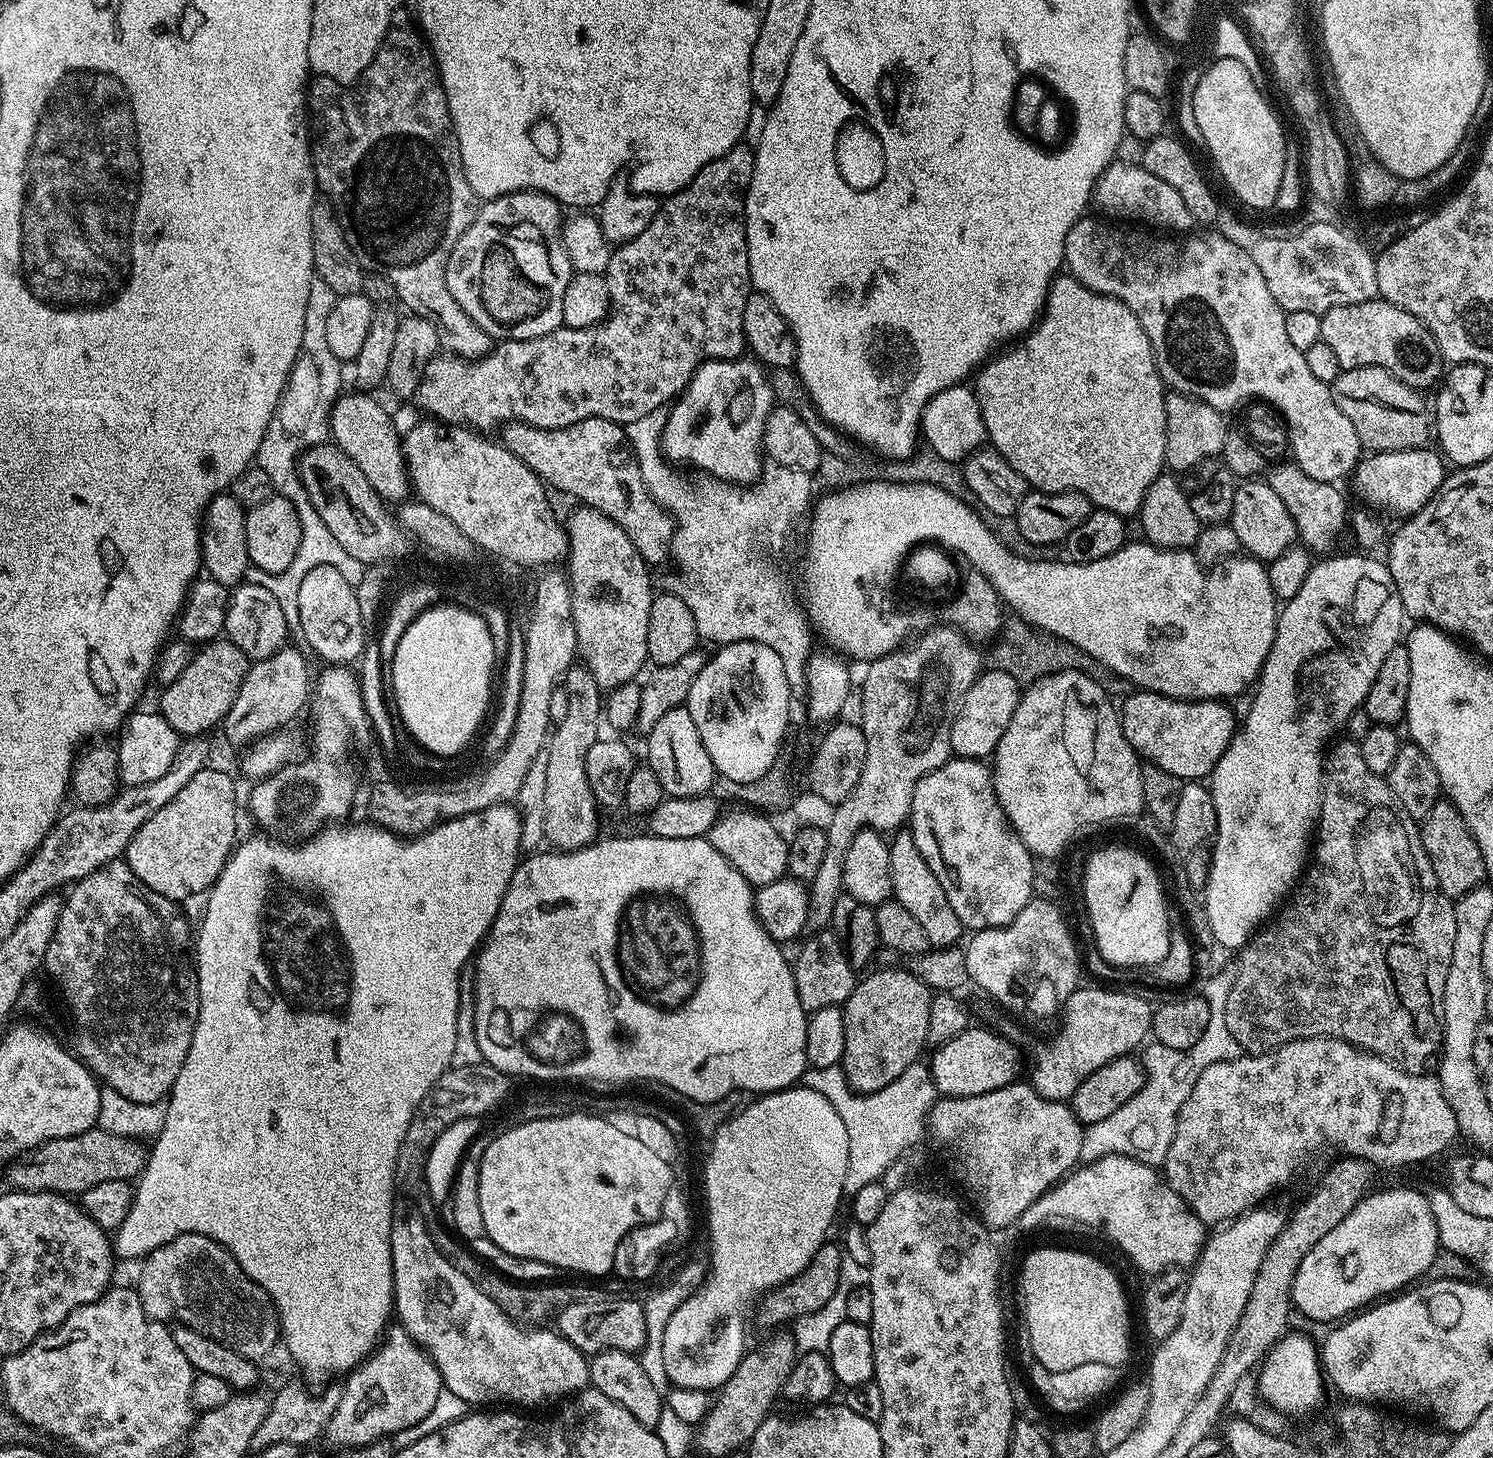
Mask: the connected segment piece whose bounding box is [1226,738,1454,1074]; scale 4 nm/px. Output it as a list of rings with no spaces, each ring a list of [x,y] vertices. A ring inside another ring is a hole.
[[[1349,738],[1342,740],[1341,744],[1333,743],[1326,752],[1324,792],[1320,795],[1320,819],[1314,833],[1314,851],[1311,853],[1310,863],[1303,873],[1302,883],[1295,895],[1279,909],[1275,919],[1263,930],[1257,931],[1252,939],[1239,949],[1240,961],[1234,965],[1236,973],[1234,986],[1228,988],[1228,997],[1226,998],[1226,1030],[1230,1030],[1230,1034],[1234,1034],[1234,1042],[1238,1042],[1238,1046],[1248,1054],[1270,1052],[1282,1044],[1290,1043],[1291,1040],[1332,1036],[1335,1040],[1344,1040],[1348,1044],[1353,1044],[1355,1048],[1362,1048],[1376,1056],[1385,1056],[1386,1059],[1400,1065],[1408,1072],[1424,1074],[1431,1069],[1428,1068],[1431,1064],[1433,1067],[1437,1063],[1440,1045],[1444,1043],[1442,1000],[1446,990],[1446,976],[1450,970],[1450,960],[1436,960],[1436,956],[1440,956],[1440,952],[1452,952],[1454,944],[1448,944],[1448,936],[1400,936],[1400,932],[1404,932],[1404,920],[1408,920],[1408,916],[1412,916],[1412,924],[1416,924],[1416,916],[1420,916],[1420,920],[1424,920],[1424,912],[1428,912],[1428,920],[1432,920],[1434,870],[1430,866],[1430,858],[1422,846],[1419,823],[1413,820],[1410,814],[1406,814],[1406,810],[1392,792],[1392,787],[1388,785],[1387,779],[1374,774],[1374,770],[1370,770],[1370,766],[1366,766],[1359,743]],[[1375,916],[1382,918],[1382,922],[1370,922],[1370,918]],[[1372,926],[1374,926],[1378,944],[1380,944],[1380,934],[1386,934],[1386,950],[1384,948],[1378,950],[1374,962],[1370,964],[1370,968],[1366,968],[1366,950],[1368,950],[1366,944],[1370,942]]]

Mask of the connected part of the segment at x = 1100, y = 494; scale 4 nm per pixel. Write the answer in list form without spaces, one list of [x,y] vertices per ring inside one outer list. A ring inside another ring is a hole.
[[[1060,274],[1048,287],[1048,301],[1044,303],[1038,323],[1027,335],[1008,347],[993,355],[974,376],[974,391],[978,398],[978,406],[982,410],[984,431],[991,447],[995,448],[998,454],[1002,454],[1002,458],[1006,458],[1006,462],[1010,462],[1010,466],[1014,466],[1014,470],[1018,470],[1018,474],[1022,474],[1022,478],[1035,491],[1081,492],[1096,508],[1105,508],[1125,518],[1137,515],[1146,498],[1146,490],[1150,490],[1154,478],[1158,478],[1166,468],[1166,385],[1156,365],[1150,338],[1146,330],[1142,330],[1142,322],[1138,322],[1136,315],[1121,300],[1082,286],[1082,282],[1078,282],[1070,274]]]

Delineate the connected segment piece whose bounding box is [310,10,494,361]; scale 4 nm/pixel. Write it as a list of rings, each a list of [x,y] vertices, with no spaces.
[[[398,10],[394,13],[392,22],[388,27],[388,33],[364,73],[368,76],[368,80],[366,80],[368,88],[364,90],[364,94],[356,96],[356,100],[360,98],[360,112],[354,112],[354,108],[352,110],[346,108],[342,112],[340,104],[338,104],[338,96],[336,96],[338,85],[333,80],[327,80],[324,83],[324,92],[328,92],[326,116],[310,116],[310,128],[314,133],[310,143],[312,146],[312,169],[316,172],[316,187],[332,205],[332,209],[336,211],[336,217],[340,219],[340,225],[346,234],[346,242],[350,242],[350,250],[354,250],[354,254],[358,258],[358,262],[364,267],[365,273],[386,274],[386,278],[390,278],[390,282],[394,282],[396,300],[399,303],[404,303],[408,307],[405,309],[411,315],[426,318],[426,322],[432,323],[434,330],[438,330],[441,349],[447,350],[454,356],[463,356],[467,361],[478,360],[487,352],[492,351],[494,347],[493,337],[488,336],[486,330],[482,330],[482,326],[478,326],[472,321],[470,314],[466,314],[466,310],[462,310],[462,306],[458,306],[458,302],[454,302],[454,294],[450,294],[450,286],[446,286],[446,266],[450,262],[450,254],[454,250],[458,238],[462,238],[462,234],[472,225],[472,219],[476,217],[478,197],[474,194],[474,190],[470,190],[470,182],[466,182],[458,138],[450,118],[450,110],[446,102],[444,87],[440,81],[440,74],[436,71],[436,59],[433,58],[432,49],[428,47],[425,37],[407,11]]]

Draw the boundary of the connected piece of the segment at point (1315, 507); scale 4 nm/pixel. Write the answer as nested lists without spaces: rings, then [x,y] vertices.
[[[1287,463],[1273,467],[1267,473],[1266,483],[1272,487],[1274,494],[1278,494],[1278,498],[1282,498],[1282,502],[1286,502],[1286,510],[1290,510],[1290,518],[1294,518],[1296,523],[1299,543],[1313,553],[1327,553],[1336,535],[1346,528],[1350,516],[1348,504],[1336,484],[1318,482],[1318,478],[1310,478],[1310,474],[1306,474],[1306,470],[1302,470],[1296,463]]]

